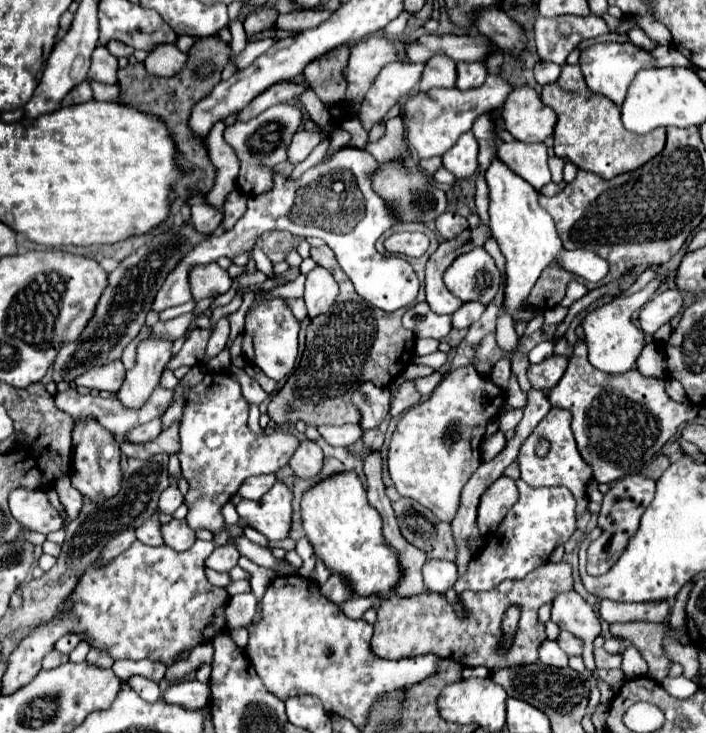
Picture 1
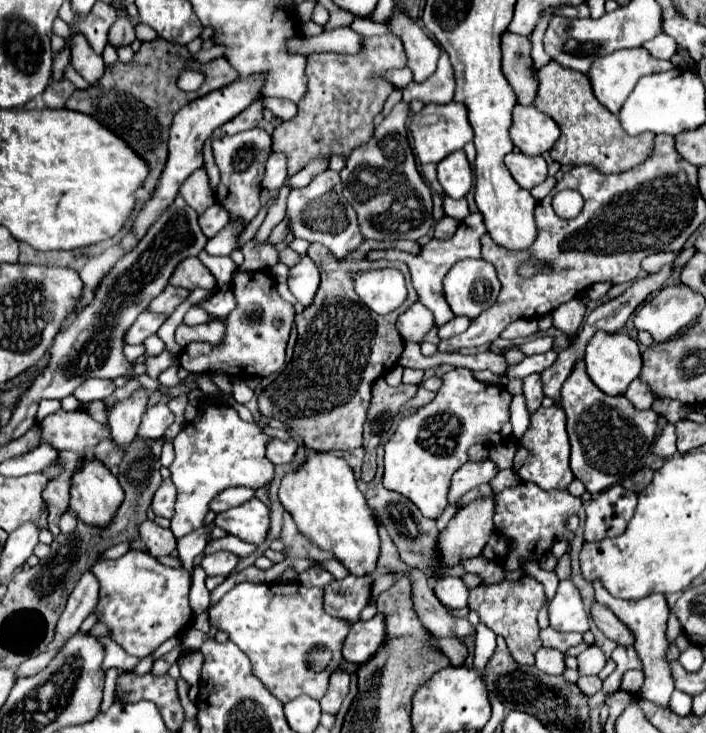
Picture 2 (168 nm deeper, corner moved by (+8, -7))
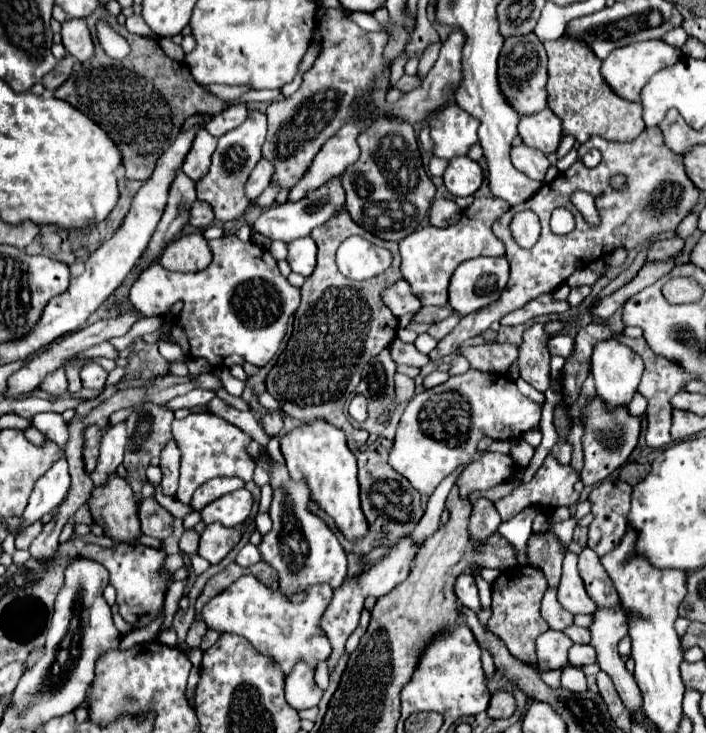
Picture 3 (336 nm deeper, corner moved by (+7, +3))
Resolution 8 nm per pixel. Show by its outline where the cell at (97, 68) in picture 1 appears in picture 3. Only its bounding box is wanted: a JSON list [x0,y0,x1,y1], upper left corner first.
[62,18,94,62]

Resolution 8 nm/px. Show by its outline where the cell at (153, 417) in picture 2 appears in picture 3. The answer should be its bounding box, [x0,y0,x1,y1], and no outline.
[166,388,214,412]

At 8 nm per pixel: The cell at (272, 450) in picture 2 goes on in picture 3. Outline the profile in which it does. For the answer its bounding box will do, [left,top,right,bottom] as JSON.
[262,414,284,438]

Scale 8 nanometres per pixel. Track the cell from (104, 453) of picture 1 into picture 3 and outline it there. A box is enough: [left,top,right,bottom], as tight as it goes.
[88,474,140,542]

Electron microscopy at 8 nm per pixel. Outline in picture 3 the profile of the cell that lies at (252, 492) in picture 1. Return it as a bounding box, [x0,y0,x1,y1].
[192,478,246,510]

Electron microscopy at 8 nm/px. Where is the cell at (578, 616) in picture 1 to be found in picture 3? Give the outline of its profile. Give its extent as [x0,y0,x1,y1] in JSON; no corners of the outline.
[558,552,596,614]

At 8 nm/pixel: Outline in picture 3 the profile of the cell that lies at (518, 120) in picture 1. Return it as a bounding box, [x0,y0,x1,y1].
[518,108,562,154]

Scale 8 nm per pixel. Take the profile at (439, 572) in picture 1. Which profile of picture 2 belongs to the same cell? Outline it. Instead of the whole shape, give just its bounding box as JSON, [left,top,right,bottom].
[435,576,469,610]

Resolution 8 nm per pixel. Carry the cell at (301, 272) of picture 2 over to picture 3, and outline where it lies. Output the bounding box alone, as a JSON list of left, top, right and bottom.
[286,236,316,278]

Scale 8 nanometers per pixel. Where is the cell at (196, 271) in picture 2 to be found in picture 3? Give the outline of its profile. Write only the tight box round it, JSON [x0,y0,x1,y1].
[160,234,212,272]

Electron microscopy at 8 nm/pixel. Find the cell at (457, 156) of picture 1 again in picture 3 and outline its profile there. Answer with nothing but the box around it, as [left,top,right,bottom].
[444,156,482,196]

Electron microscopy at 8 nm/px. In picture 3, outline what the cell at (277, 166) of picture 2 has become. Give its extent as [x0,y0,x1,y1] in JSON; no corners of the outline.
[246,158,274,200]

